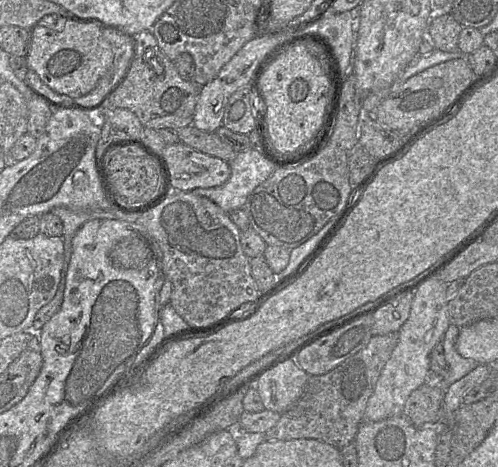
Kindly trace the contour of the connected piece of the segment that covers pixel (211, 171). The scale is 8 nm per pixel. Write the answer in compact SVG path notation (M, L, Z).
M181 143L166 145L160 153L152 148L151 150L164 169L168 190L192 191L196 188L217 187L224 184L230 176L228 162L200 153Z

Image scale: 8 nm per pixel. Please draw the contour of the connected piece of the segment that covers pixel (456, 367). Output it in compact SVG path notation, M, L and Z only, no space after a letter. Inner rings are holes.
M450 324L443 337L443 351L449 368L446 376L440 380L440 384L445 389L462 379L478 365L473 359L464 358L457 352L456 340L459 331L460 328L458 326Z

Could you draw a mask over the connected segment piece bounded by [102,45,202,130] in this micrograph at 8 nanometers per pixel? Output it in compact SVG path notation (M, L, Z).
M156 45L143 53L134 53L123 77L104 95L102 108L126 109L138 118L143 128L178 130L192 124L200 87L192 80L184 80Z

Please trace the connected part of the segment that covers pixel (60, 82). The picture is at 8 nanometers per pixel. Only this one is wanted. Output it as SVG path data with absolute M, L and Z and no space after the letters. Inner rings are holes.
M60 19L51 26L44 26L40 20L30 30L30 42L25 57L29 70L33 71L37 80L54 92L69 97L79 97L91 91L97 81L110 70L113 61L112 49L106 36L96 25L65 19Z

